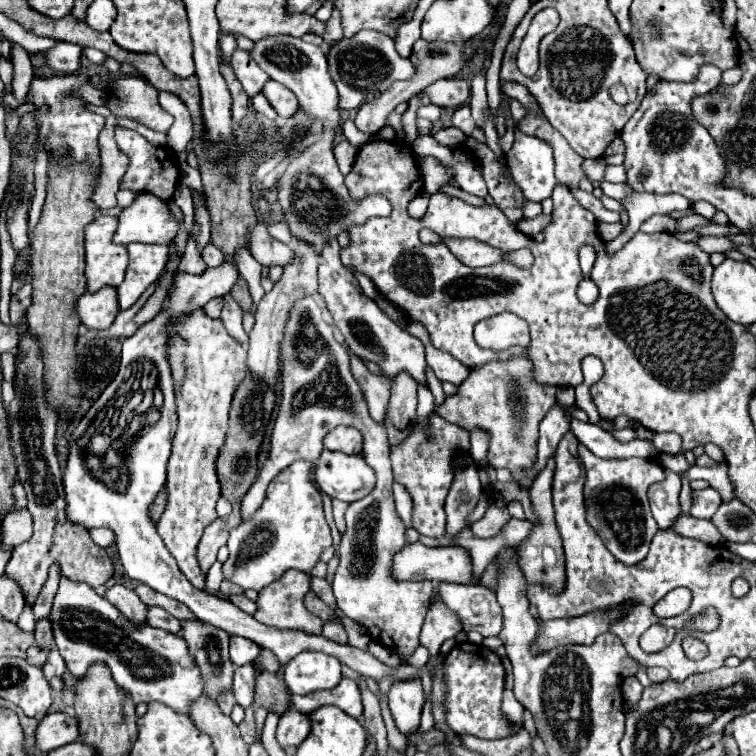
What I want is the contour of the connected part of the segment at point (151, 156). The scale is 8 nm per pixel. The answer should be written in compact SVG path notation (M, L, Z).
M124 126L114 128L114 138L116 138L120 152L124 152L130 160L124 180L120 182L120 188L134 190L134 192L150 192L154 196L160 196L162 200L170 200L180 182L180 168L178 168L178 158L174 156L174 152L168 146L152 146L136 130L130 130Z

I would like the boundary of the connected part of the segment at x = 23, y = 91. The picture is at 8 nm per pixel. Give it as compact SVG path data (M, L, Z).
M12 42L11 56L14 67L13 96L21 100L28 94L34 69L28 52L17 43Z

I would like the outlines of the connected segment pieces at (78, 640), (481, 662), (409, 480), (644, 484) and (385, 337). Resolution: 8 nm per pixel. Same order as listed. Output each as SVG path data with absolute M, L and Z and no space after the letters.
M60 572L58 592L48 618L52 620L58 652L76 680L82 680L92 664L102 662L110 668L114 682L130 694L134 704L162 702L180 714L188 714L192 700L200 698L200 672L188 654L184 638L148 624L132 624L132 620L88 584L76 582Z
M456 644L444 660L446 680L446 724L456 734L472 734L478 738L504 738L510 732L508 722L500 714L504 692L504 666L500 658L476 644Z
M430 414L426 426L422 424L414 424L410 436L406 440L402 440L400 444L390 446L390 460L392 460L392 472L394 472L394 480L404 484L406 490L410 492L412 500L414 500L414 528L424 534L424 536L434 536L440 538L445 533L446 514L444 510L444 501L450 489L454 478L454 466L456 466L456 458L464 454L470 456L470 440L468 440L468 432L464 428L458 428L456 424L446 422L442 416Z
M582 444L578 446L578 458L586 470L584 484L584 504L586 504L586 520L596 530L596 534L604 540L606 548L624 564L640 562L648 546L658 532L658 524L652 518L650 504L646 498L648 486L664 482L662 468L646 458L598 458Z
M330 240L322 248L322 264L318 268L318 292L326 300L326 306L334 318L334 324L338 326L340 334L346 338L346 346L358 354L362 360L372 360L380 366L384 376L394 378L398 372L406 370L416 382L426 382L424 368L426 368L426 358L424 358L424 346L418 338L410 336L406 330L402 330L396 322L392 322L378 306L374 300L370 300L356 276L344 268L340 262L340 246L338 240Z

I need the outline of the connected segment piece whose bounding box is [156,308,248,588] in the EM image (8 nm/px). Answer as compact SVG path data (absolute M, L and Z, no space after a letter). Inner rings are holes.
M196 308L188 320L180 320L176 328L168 328L168 362L172 368L180 424L164 486L166 508L156 528L182 574L196 588L204 588L204 576L196 562L196 544L204 528L218 518L216 502L220 498L220 480L216 474L216 460L224 444L224 434L228 432L232 396L246 378L246 348L226 332L220 318L214 320L204 308ZM176 336L182 340L182 346L174 346Z

